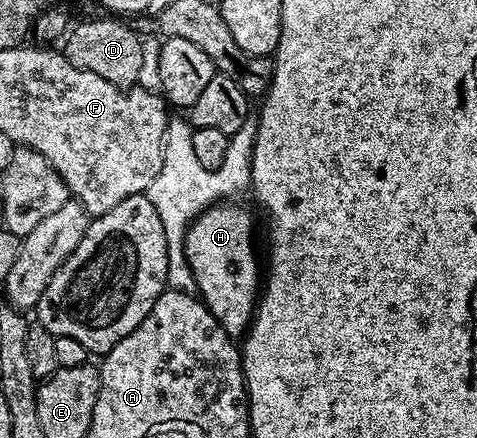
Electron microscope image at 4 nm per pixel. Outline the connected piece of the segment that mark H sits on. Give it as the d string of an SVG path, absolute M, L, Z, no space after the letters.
M222 201L193 220L189 232L185 234L185 256L201 302L213 314L215 321L223 325L227 334L241 337L249 330L253 312L259 302L259 275L257 279L257 255L253 252L253 215L247 208L233 202L237 201Z

